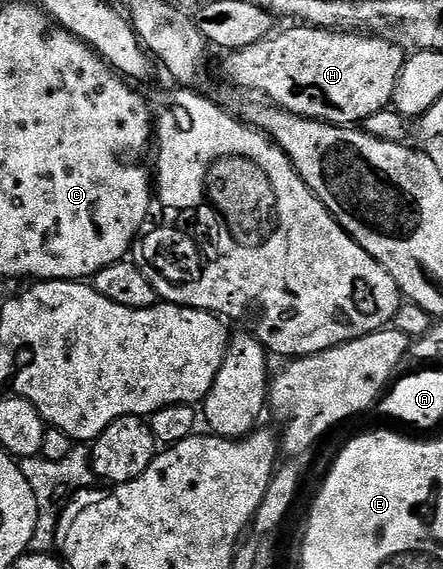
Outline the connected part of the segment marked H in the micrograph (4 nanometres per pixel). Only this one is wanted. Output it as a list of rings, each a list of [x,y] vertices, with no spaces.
[[[289,27],[293,29],[285,29],[274,32],[272,35],[265,37],[259,43],[251,43],[251,47],[243,47],[242,49],[234,49],[224,54],[225,62],[221,65],[221,73],[233,85],[238,85],[241,89],[254,89],[257,93],[262,93],[262,98],[268,99],[278,109],[286,109],[300,117],[307,119],[315,119],[316,121],[325,121],[329,125],[344,125],[346,127],[360,126],[371,115],[375,115],[375,111],[383,111],[390,108],[393,92],[395,91],[395,83],[397,76],[401,70],[401,65],[407,56],[406,50],[400,45],[388,41],[386,37],[371,37],[368,33],[336,33],[335,31],[327,31],[326,29],[311,29],[308,27]]]

